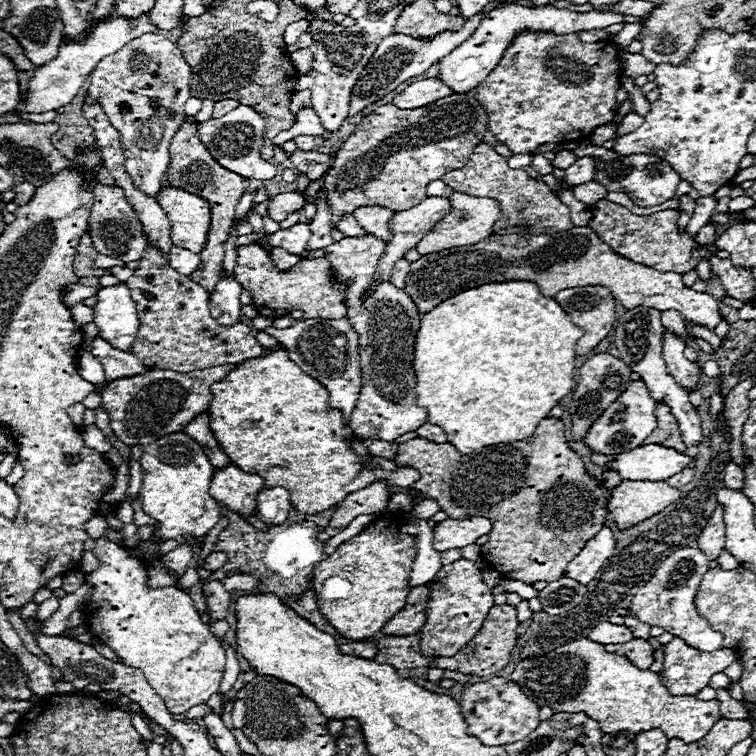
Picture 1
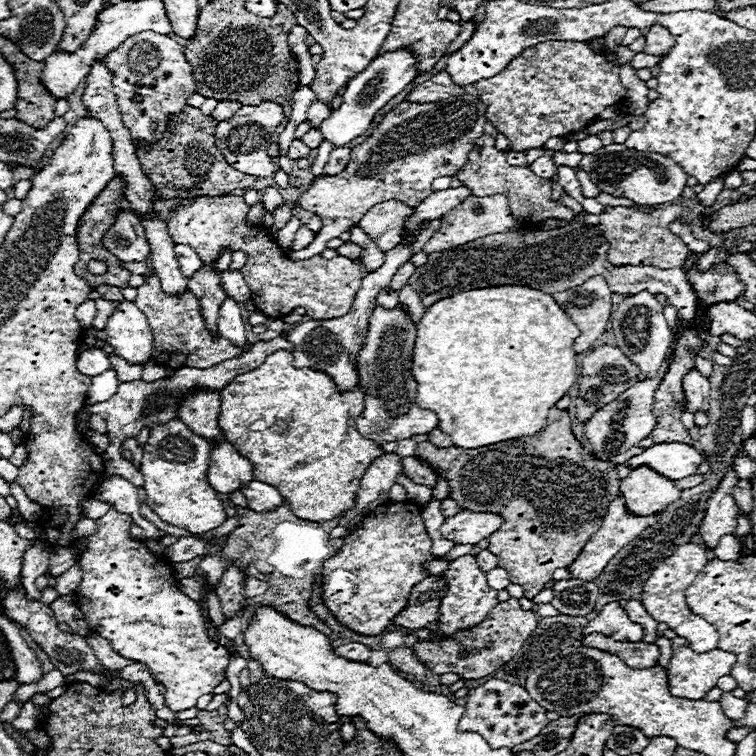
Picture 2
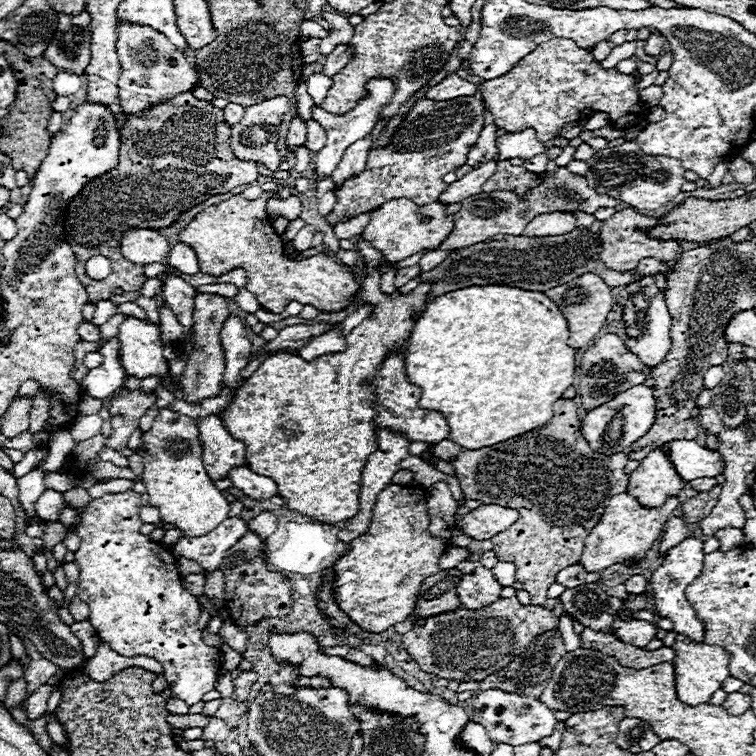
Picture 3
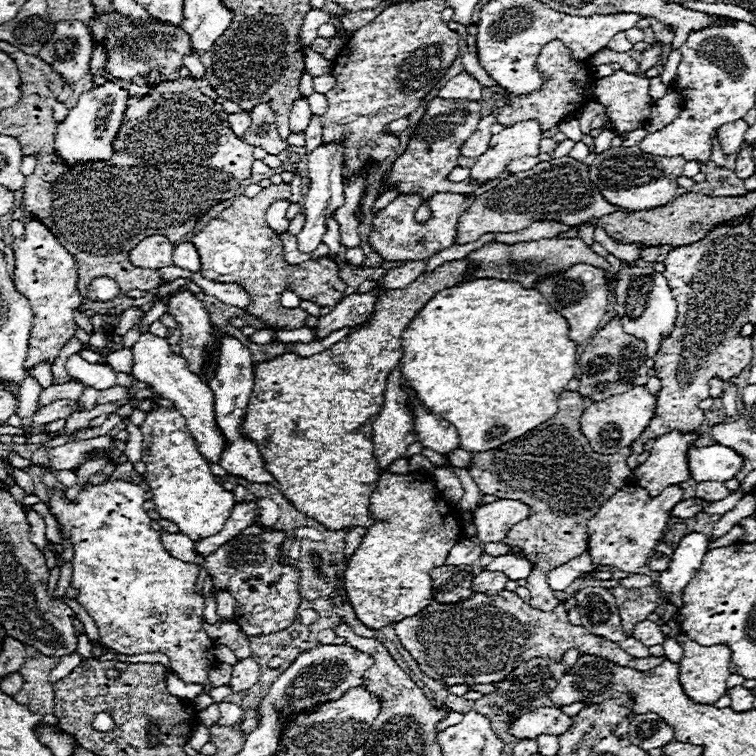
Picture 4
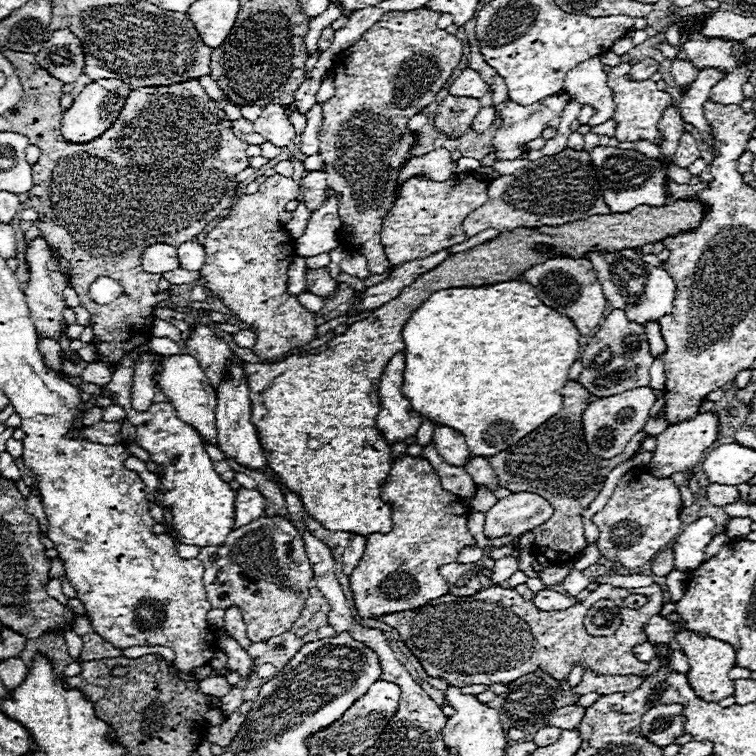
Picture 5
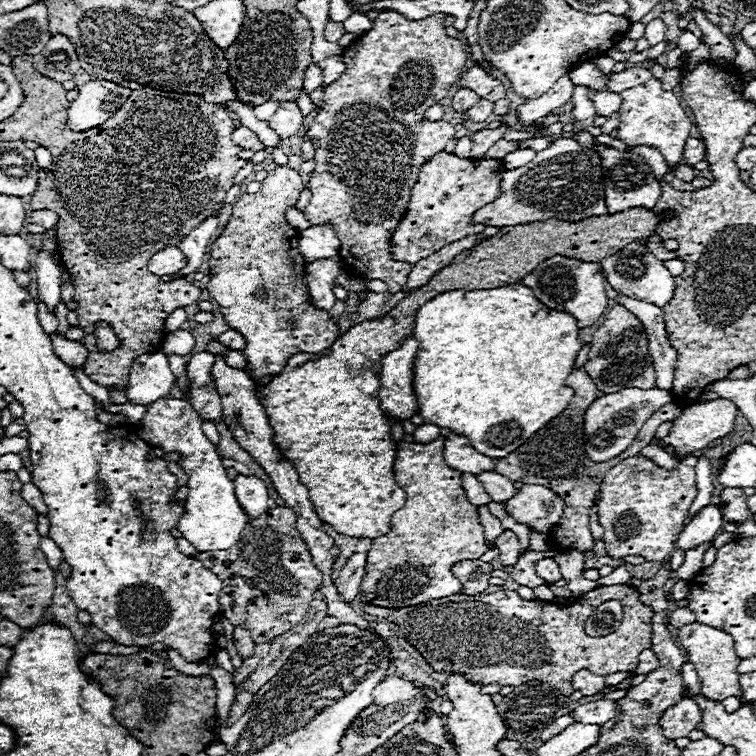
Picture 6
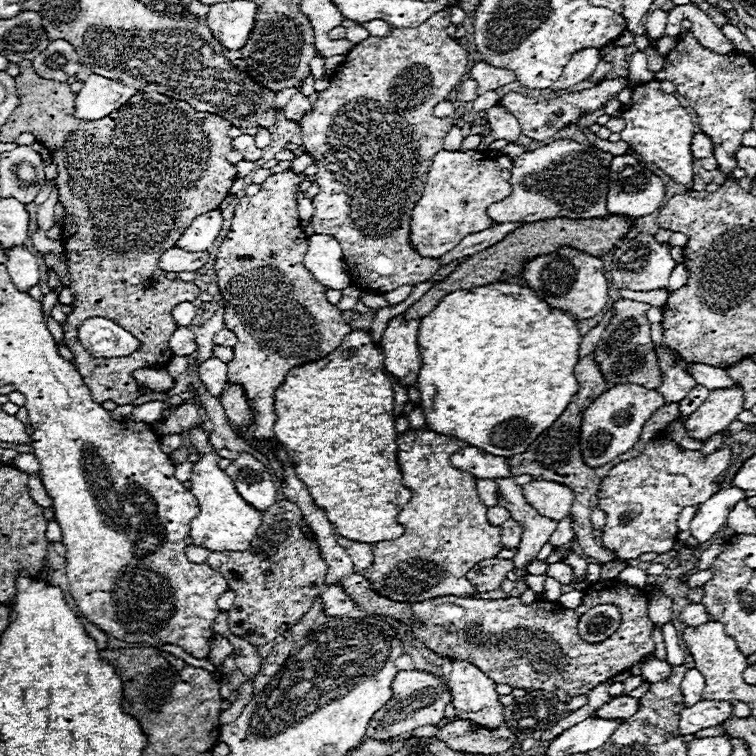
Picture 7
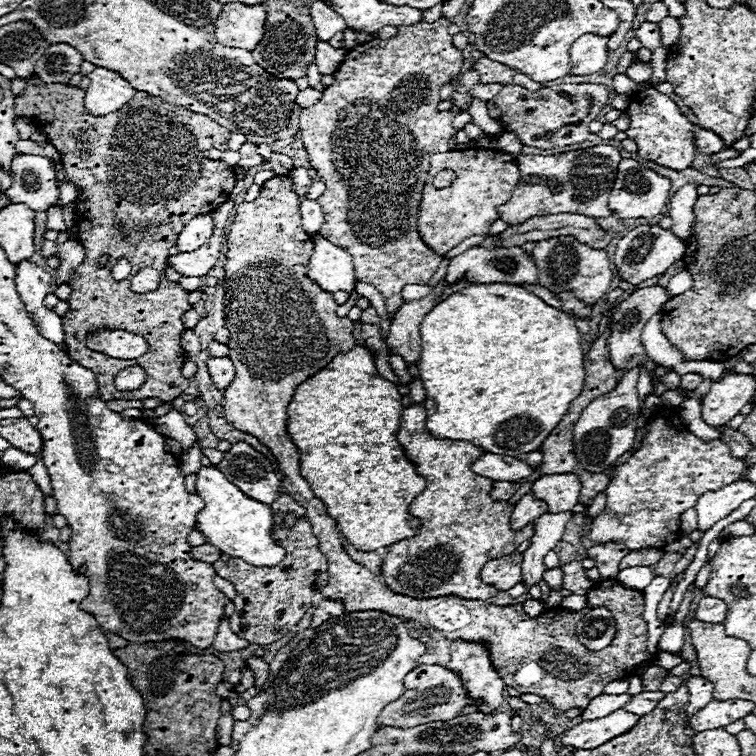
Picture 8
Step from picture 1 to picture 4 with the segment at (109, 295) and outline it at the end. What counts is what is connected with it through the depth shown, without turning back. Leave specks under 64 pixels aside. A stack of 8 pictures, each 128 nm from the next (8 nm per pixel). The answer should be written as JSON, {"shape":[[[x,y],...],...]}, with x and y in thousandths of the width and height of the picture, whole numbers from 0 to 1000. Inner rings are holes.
{"shape":[[[198,439],[183,447],[183,452],[175,458],[175,466],[177,466],[177,484],[175,484],[177,500],[201,511],[206,521],[214,521],[214,526],[230,532],[235,545],[249,556],[249,569],[254,571],[259,587],[265,587],[265,598],[270,598],[270,606],[275,611],[288,611],[291,598],[296,595],[296,577],[291,566],[286,566],[283,521],[275,505],[267,497],[251,492],[249,479],[238,468],[230,468],[217,447],[209,447]]]}

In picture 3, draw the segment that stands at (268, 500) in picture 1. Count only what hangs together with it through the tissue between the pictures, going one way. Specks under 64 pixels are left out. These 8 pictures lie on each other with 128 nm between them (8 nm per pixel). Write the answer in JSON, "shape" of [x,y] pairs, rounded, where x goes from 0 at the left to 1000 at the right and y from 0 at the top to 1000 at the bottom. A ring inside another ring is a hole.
{"shape":[[[320,614],[320,616],[310,616],[304,624],[302,624],[302,632],[307,635],[307,640],[317,648],[323,648],[323,653],[339,659],[339,661],[354,661],[360,653],[365,656],[368,653],[368,646],[365,646],[365,638],[357,635],[354,630],[344,630],[339,624],[331,622],[328,614]]]}

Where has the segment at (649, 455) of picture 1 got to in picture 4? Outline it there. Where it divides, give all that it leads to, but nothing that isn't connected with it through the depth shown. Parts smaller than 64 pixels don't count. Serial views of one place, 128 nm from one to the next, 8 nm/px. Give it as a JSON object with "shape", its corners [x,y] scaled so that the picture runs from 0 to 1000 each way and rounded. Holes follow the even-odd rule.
{"shape":[[[955,587],[934,593],[913,593],[910,614],[921,638],[960,638],[974,632],[984,616],[984,606]]]}

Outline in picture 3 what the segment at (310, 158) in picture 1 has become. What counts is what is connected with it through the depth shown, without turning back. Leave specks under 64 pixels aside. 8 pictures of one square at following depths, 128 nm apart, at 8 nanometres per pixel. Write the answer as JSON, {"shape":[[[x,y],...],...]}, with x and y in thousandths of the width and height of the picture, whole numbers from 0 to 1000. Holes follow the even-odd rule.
{"shape":[[[389,151],[386,161],[384,161],[384,169],[381,169],[381,177],[378,177],[378,188],[381,188],[384,198],[386,198],[386,193],[399,193],[405,188],[405,161],[397,159],[394,151]],[[503,159],[487,180],[481,180],[479,185],[474,185],[471,190],[466,190],[455,201],[452,214],[447,217],[444,228],[438,233],[444,246],[452,246],[460,235],[468,235],[468,233],[479,230],[479,225],[484,220],[484,212],[487,212],[487,201],[492,196],[492,188],[497,188],[503,183],[503,177],[508,175],[508,169],[511,169],[511,159]]]}

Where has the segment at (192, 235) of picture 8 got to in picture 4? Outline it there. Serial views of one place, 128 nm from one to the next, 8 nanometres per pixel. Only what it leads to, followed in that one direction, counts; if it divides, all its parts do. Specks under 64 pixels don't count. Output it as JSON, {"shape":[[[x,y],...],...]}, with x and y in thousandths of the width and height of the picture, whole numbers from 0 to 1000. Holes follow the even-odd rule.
{"shape":[[[254,320],[235,323],[228,347],[230,347],[230,352],[251,357],[251,360],[262,360],[265,357],[265,339],[262,339],[262,331],[259,331],[259,325]]]}

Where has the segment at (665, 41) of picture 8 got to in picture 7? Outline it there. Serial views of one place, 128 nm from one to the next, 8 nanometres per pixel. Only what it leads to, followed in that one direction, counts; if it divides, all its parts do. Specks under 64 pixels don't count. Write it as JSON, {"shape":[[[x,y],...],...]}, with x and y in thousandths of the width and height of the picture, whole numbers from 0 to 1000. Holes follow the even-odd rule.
{"shape":[[[915,5],[894,8],[892,13],[884,16],[878,48],[897,48],[899,45],[899,29],[905,24],[910,24],[915,29],[915,40],[923,48],[926,58],[942,63],[944,69],[958,69],[958,71],[971,66],[971,58],[947,37],[947,32],[942,32],[937,19],[931,19],[926,11],[921,11]]]}

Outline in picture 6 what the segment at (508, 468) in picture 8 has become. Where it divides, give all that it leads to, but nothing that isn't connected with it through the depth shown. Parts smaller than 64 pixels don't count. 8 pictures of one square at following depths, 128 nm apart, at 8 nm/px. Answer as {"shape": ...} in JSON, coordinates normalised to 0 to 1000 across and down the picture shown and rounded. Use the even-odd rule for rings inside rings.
{"shape":[[[603,574],[590,577],[587,606],[595,619],[603,619],[608,624],[622,624],[622,627],[653,624],[653,619],[656,619],[656,608],[630,598],[619,587],[619,582],[614,582],[614,577],[603,577]]]}

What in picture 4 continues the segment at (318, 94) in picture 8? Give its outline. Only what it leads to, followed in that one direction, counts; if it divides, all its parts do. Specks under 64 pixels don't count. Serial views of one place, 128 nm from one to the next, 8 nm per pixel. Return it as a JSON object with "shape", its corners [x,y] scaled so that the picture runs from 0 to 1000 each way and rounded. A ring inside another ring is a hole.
{"shape":[[[341,138],[333,143],[333,164],[328,169],[328,177],[320,183],[323,188],[333,193],[347,193],[354,204],[368,204],[373,198],[381,198],[381,188],[368,177],[365,172],[365,151],[354,138]]]}

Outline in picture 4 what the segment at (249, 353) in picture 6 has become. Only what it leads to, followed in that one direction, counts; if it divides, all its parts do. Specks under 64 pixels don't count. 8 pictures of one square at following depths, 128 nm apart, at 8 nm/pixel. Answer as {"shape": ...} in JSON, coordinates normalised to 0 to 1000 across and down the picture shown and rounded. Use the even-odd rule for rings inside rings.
{"shape":[[[378,241],[360,243],[347,249],[341,259],[325,262],[323,257],[312,262],[307,275],[299,275],[288,283],[272,302],[267,302],[254,323],[265,328],[267,354],[265,362],[283,373],[312,373],[317,376],[328,392],[331,402],[325,405],[325,415],[339,418],[357,437],[392,437],[405,431],[407,413],[399,407],[376,407],[370,402],[370,389],[378,378],[384,378],[397,394],[413,397],[421,405],[442,405],[455,394],[458,376],[447,365],[447,352],[437,341],[407,344],[397,352],[386,352],[376,344],[376,325],[370,310],[362,307],[352,296],[352,278],[365,265],[384,262],[384,246]]]}

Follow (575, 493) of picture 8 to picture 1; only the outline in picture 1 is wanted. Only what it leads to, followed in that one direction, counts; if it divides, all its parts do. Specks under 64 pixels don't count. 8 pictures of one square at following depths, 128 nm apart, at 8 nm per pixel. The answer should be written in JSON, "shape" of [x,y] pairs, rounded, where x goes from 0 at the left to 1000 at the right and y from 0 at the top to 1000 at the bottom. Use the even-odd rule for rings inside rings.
{"shape":[[[622,683],[614,688],[587,688],[574,701],[574,728],[595,728],[614,725],[619,720],[630,720],[630,714],[651,701],[651,690],[646,685]]]}

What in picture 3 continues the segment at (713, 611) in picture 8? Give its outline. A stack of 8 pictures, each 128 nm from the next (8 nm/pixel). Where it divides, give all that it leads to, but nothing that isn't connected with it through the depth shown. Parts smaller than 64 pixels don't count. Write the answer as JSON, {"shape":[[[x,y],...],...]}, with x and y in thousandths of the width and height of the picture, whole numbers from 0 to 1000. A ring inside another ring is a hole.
{"shape":[[[815,817],[815,841],[820,847],[825,847],[828,852],[836,852],[836,854],[844,854],[844,857],[852,857],[862,844],[868,844],[868,828],[854,823],[854,820],[820,820]]]}

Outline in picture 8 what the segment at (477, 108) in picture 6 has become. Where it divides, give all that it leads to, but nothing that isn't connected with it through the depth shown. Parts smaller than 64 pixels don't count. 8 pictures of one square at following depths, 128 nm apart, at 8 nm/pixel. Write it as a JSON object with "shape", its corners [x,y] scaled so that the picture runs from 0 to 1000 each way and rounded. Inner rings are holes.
{"shape":[[[632,108],[632,111],[627,111],[627,114],[622,116],[622,127],[632,130],[632,132],[638,132],[638,135],[646,135],[646,132],[651,132],[661,119],[664,119],[664,111],[638,111],[638,108]]]}

